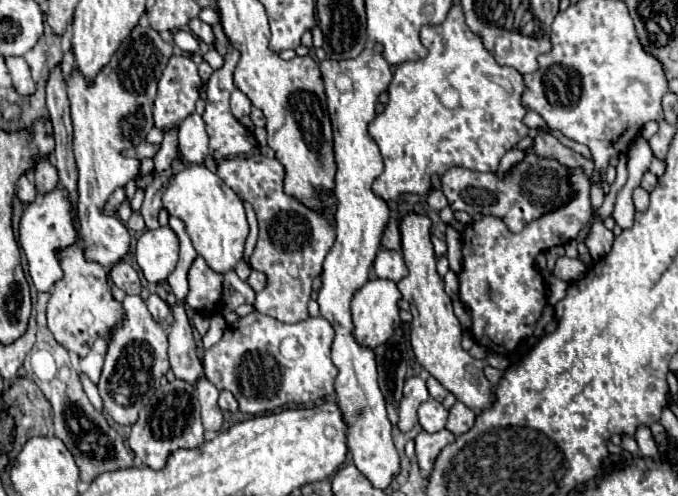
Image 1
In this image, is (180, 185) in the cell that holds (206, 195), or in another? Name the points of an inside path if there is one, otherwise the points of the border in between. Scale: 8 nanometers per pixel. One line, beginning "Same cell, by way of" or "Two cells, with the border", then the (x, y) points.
Same cell, by way of (193, 184)

